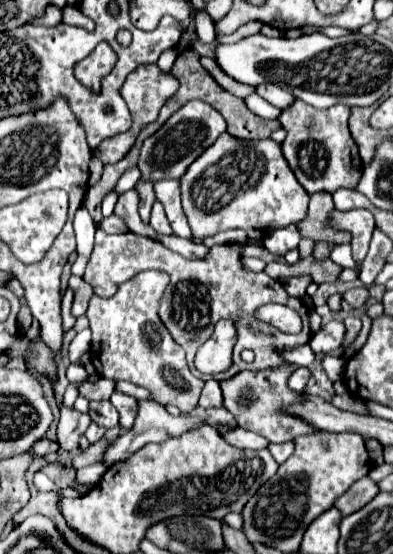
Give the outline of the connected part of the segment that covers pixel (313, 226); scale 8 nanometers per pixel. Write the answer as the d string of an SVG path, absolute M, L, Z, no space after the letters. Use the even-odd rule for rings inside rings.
M328 192L312 194L308 216L296 224L300 234L310 236L314 240L330 240L336 245L349 243L352 238L349 232L332 228L332 224L330 224L332 210L334 210L334 204L332 204L332 196Z

